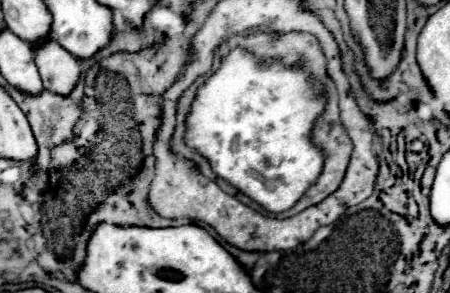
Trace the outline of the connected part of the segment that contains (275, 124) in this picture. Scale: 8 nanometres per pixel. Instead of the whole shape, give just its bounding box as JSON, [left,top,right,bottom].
[186,49,324,213]

